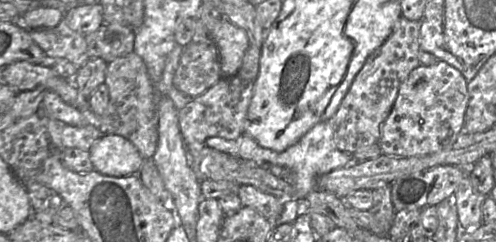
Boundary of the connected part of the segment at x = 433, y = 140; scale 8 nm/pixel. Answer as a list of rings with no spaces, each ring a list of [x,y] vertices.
[[[443,60],[431,66],[421,64],[413,69],[401,84],[393,108],[382,126],[379,140],[382,153],[398,157],[424,156],[451,145],[464,130],[469,102],[468,83],[458,69]]]

